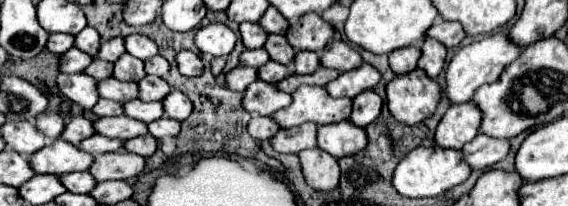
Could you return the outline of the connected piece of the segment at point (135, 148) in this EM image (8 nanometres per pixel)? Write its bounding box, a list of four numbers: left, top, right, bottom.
[123,134,157,158]

